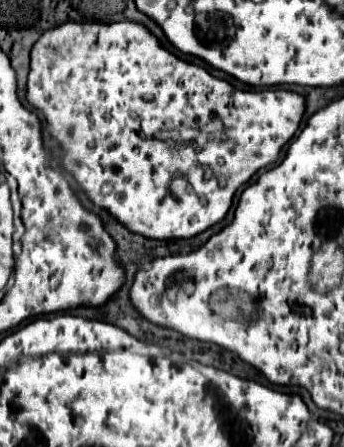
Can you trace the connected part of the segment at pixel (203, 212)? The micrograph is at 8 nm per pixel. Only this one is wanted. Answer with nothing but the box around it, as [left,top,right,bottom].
[28,22,306,240]

